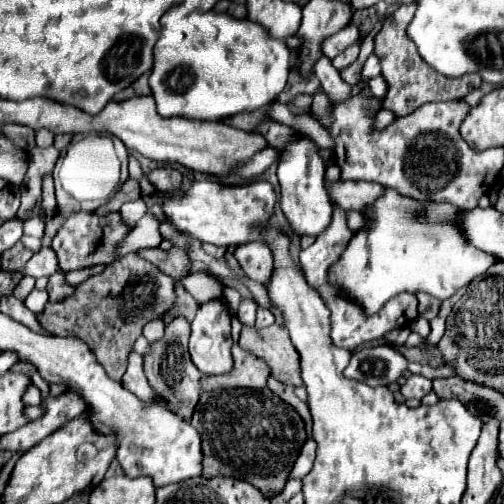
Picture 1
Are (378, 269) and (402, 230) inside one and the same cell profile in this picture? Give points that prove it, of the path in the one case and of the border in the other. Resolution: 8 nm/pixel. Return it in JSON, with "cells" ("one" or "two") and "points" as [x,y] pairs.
{"cells":"one","points":[[386,247]]}

